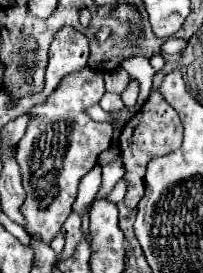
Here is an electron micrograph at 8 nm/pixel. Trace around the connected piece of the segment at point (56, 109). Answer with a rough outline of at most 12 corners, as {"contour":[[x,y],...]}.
{"contour":[[86,66],[42,104],[16,154],[26,232],[46,244],[112,142]]}

